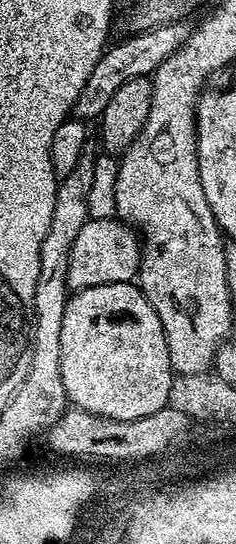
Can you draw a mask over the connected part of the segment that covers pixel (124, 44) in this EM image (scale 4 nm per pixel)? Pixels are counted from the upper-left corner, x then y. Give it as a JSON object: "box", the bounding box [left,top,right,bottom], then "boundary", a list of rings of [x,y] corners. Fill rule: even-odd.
{"box":[71,23,190,119],"boundary":[[[184,23],[175,25],[159,25],[157,29],[152,29],[148,33],[133,33],[125,36],[124,41],[120,41],[116,46],[105,48],[104,54],[94,63],[94,71],[90,71],[90,79],[86,79],[86,87],[82,87],[82,95],[74,103],[71,116],[76,119],[88,119],[88,116],[99,115],[106,111],[106,103],[110,103],[110,98],[114,96],[114,91],[122,87],[130,79],[139,77],[151,78],[157,67],[166,63],[178,47],[187,39],[190,29]]]}

